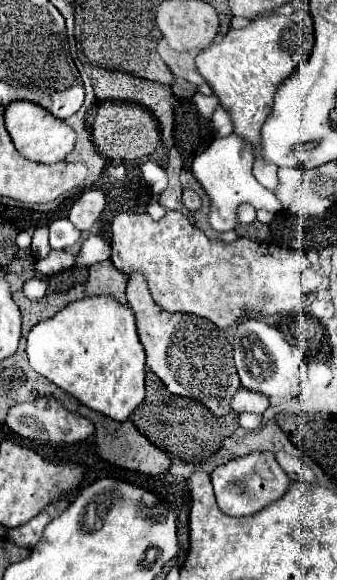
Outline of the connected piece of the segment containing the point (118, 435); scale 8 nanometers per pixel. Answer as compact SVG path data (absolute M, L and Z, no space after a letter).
M79 404L77 412L79 412L81 416L85 416L85 418L93 420L93 424L95 424L95 428L97 428L97 430L95 430L95 438L101 440L101 446L97 446L97 454L99 454L103 460L107 460L107 462L111 462L111 464L115 464L115 466L119 466L119 468L135 470L135 472L151 474L151 476L159 476L159 474L165 474L165 472L167 472L167 468L169 468L169 456L167 456L163 450L159 450L157 446L153 446L153 444L133 426L133 422L129 422L129 420L127 420L127 422L111 420L111 418L107 418L107 416L103 416L103 414L99 414L99 412L87 408L87 406L83 406L83 404Z

